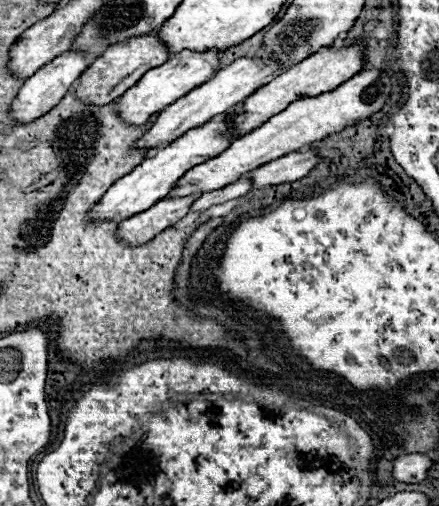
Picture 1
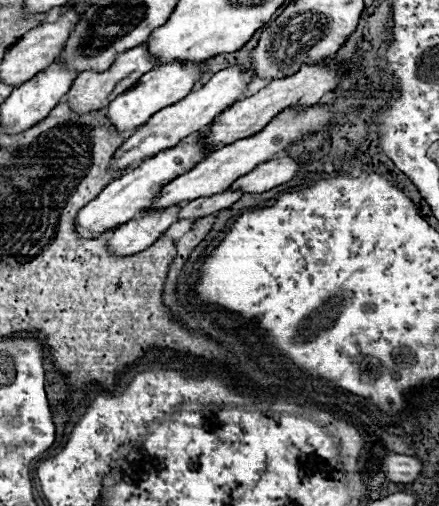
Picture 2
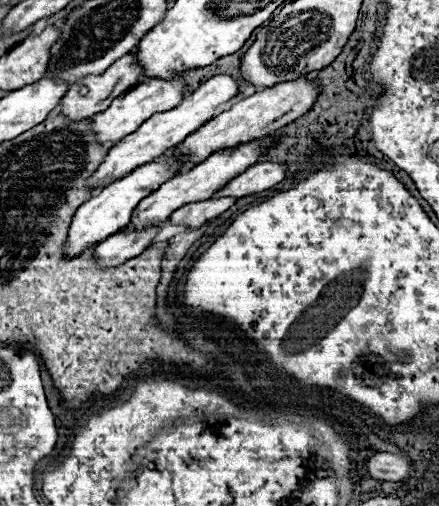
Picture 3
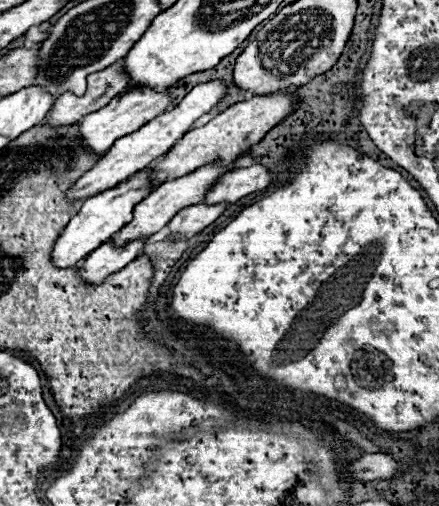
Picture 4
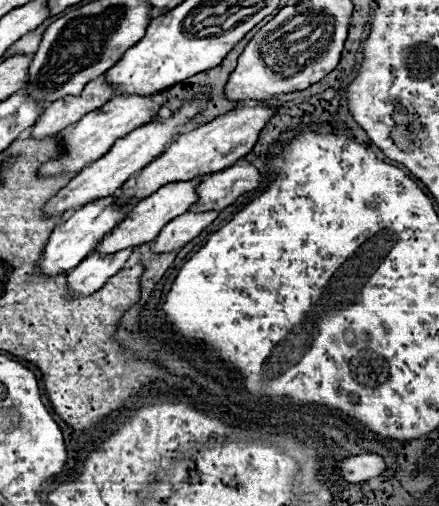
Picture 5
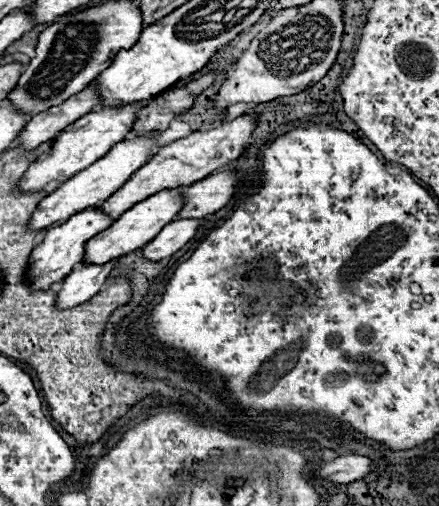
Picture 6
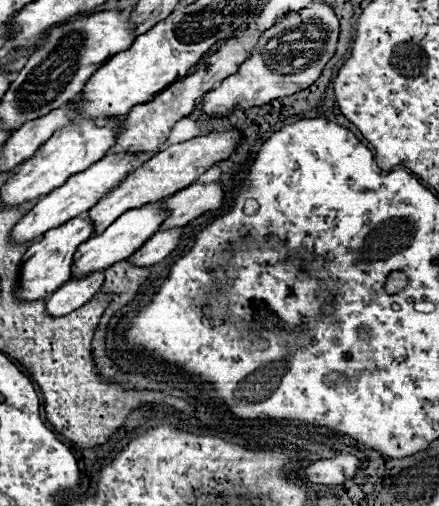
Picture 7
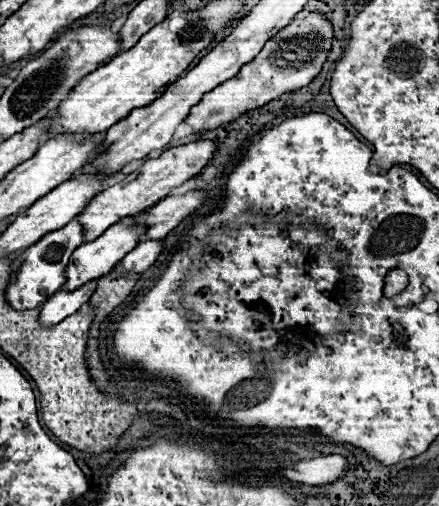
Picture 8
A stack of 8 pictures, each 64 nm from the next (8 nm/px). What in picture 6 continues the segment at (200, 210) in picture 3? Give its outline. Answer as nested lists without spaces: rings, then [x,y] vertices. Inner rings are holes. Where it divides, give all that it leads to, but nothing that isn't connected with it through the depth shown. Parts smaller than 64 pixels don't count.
[[[184,218],[184,220],[172,220],[170,224],[166,224],[160,234],[148,242],[142,250],[144,250],[144,258],[150,260],[164,260],[168,256],[172,256],[176,250],[180,250],[188,240],[194,238],[194,234],[198,232],[198,228],[202,226],[204,218]]]

